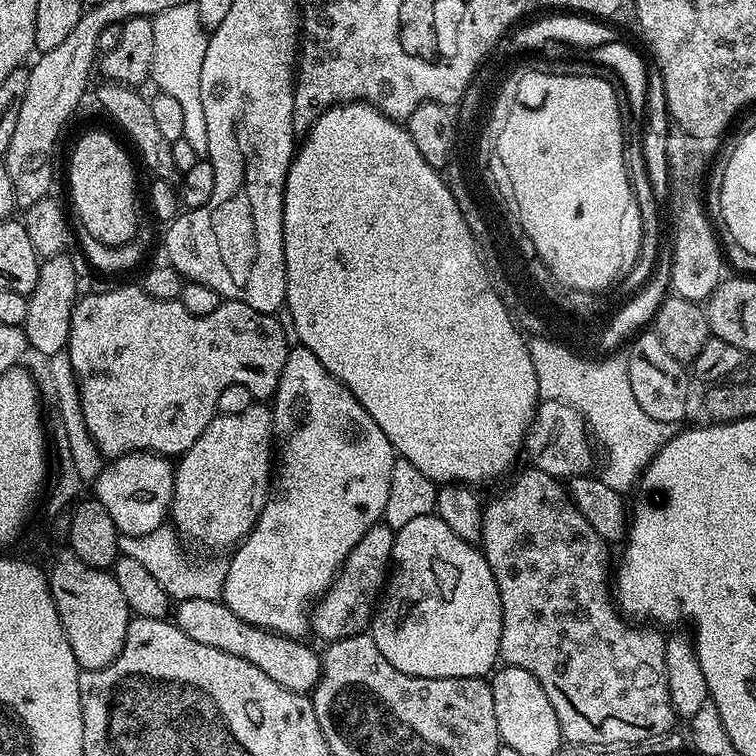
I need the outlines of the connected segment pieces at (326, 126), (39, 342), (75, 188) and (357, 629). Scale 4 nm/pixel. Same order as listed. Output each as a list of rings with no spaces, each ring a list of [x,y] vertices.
[[[353,102],[353,103],[351,103],[351,104],[336,104],[336,105],[335,105],[335,106],[333,106],[333,108],[328,108],[328,109],[327,109],[327,110],[325,110],[325,112],[323,112],[323,113],[322,113],[322,115],[320,115],[320,116],[319,116],[319,118],[317,118],[317,119],[316,119],[316,121],[314,121],[314,123],[313,123],[313,124],[312,124],[312,127],[311,127],[311,128],[309,128],[309,129],[308,129],[308,131],[307,131],[307,133],[306,133],[306,135],[305,135],[305,136],[304,136],[304,137],[303,137],[303,140],[302,140],[302,143],[301,143],[301,144],[300,144],[300,145],[299,145],[299,147],[297,147],[297,149],[296,149],[296,151],[295,151],[295,153],[294,153],[294,155],[293,155],[293,158],[292,158],[292,165],[291,165],[291,166],[290,166],[290,170],[289,170],[289,171],[288,171],[288,173],[287,173],[287,174],[286,174],[286,186],[285,186],[285,187],[284,187],[284,253],[285,253],[285,254],[286,254],[286,313],[287,313],[287,312],[288,312],[288,316],[289,316],[289,318],[290,318],[290,319],[292,319],[292,328],[293,328],[293,329],[292,329],[292,328],[291,328],[291,331],[292,331],[292,332],[293,332],[293,333],[294,333],[294,336],[295,336],[295,332],[294,332],[294,331],[296,331],[296,336],[297,336],[297,338],[298,338],[298,339],[300,339],[300,340],[297,340],[297,341],[298,341],[298,344],[299,344],[299,347],[302,347],[302,348],[308,348],[308,349],[310,349],[310,351],[312,351],[312,353],[313,353],[313,354],[314,354],[314,358],[318,358],[318,362],[322,362],[322,366],[326,366],[326,370],[330,370],[330,374],[334,374],[334,378],[338,378],[338,379],[339,379],[339,380],[340,380],[340,381],[342,381],[342,383],[344,383],[344,385],[346,385],[346,386],[347,386],[347,387],[348,387],[348,389],[349,389],[349,390],[350,390],[350,394],[354,394],[354,398],[358,398],[358,402],[362,402],[362,406],[363,406],[363,407],[364,407],[364,409],[365,409],[365,410],[366,410],[366,414],[370,414],[370,415],[371,415],[371,416],[372,416],[372,417],[373,417],[373,418],[374,418],[374,422],[378,422],[378,426],[379,426],[379,427],[380,427],[380,429],[381,429],[381,430],[382,430],[382,434],[386,434],[386,438],[387,438],[387,439],[388,439],[388,441],[390,441],[390,442],[391,442],[391,444],[392,444],[392,446],[393,446],[393,449],[395,449],[395,451],[396,451],[396,452],[397,452],[397,453],[399,453],[399,455],[400,455],[400,456],[401,456],[401,457],[403,457],[403,459],[405,459],[405,460],[409,460],[409,461],[410,461],[410,462],[414,462],[414,466],[418,466],[418,470],[422,470],[422,474],[426,474],[426,478],[430,478],[430,479],[431,479],[431,480],[433,480],[433,481],[434,481],[434,482],[435,482],[435,483],[436,483],[436,484],[437,484],[437,485],[441,485],[441,484],[462,484],[462,485],[469,485],[469,486],[479,486],[479,485],[478,485],[478,484],[484,484],[484,483],[486,483],[486,482],[487,482],[487,480],[496,480],[496,479],[498,479],[498,478],[499,478],[499,476],[500,476],[500,475],[502,475],[502,474],[503,474],[503,472],[505,472],[505,474],[508,474],[508,473],[511,473],[511,472],[512,472],[512,471],[513,471],[513,468],[514,468],[514,465],[512,465],[512,463],[514,463],[514,462],[515,462],[515,460],[516,460],[516,459],[518,459],[518,458],[519,458],[519,456],[522,456],[522,449],[523,449],[523,446],[524,446],[524,436],[525,436],[525,435],[526,435],[526,433],[527,433],[527,432],[528,432],[528,427],[530,427],[530,426],[531,426],[531,425],[532,425],[532,416],[533,416],[533,414],[535,414],[535,412],[536,412],[536,410],[537,410],[537,407],[538,407],[538,397],[539,397],[539,396],[540,396],[540,391],[539,391],[539,390],[538,390],[538,378],[537,378],[537,377],[536,377],[536,375],[535,375],[535,374],[534,374],[534,362],[533,362],[533,361],[532,361],[532,359],[531,359],[531,358],[530,358],[530,354],[529,354],[529,353],[528,353],[528,346],[529,346],[529,341],[528,341],[528,340],[527,340],[527,339],[526,339],[526,336],[525,336],[525,333],[524,333],[524,332],[523,332],[523,331],[521,331],[521,329],[520,329],[520,328],[519,328],[519,327],[517,327],[517,326],[516,326],[516,324],[515,324],[515,322],[514,322],[514,321],[513,321],[513,320],[512,320],[512,318],[511,318],[511,316],[510,316],[510,314],[509,314],[509,313],[508,313],[508,312],[507,312],[507,306],[505,306],[505,305],[504,305],[504,304],[503,304],[503,302],[502,302],[502,301],[500,301],[500,298],[499,298],[499,294],[498,294],[498,293],[496,293],[496,291],[495,291],[495,289],[494,289],[494,288],[493,288],[493,287],[492,287],[492,282],[491,282],[491,281],[490,281],[490,280],[489,280],[489,277],[488,277],[488,271],[487,271],[487,269],[486,269],[486,268],[485,268],[485,265],[484,265],[484,261],[483,261],[483,259],[482,259],[482,257],[481,257],[481,251],[480,251],[480,249],[479,249],[479,247],[478,247],[478,245],[477,245],[477,243],[476,243],[476,240],[475,240],[475,238],[474,238],[474,237],[473,237],[473,236],[472,236],[472,234],[471,234],[471,232],[470,232],[470,228],[469,228],[469,227],[468,227],[468,225],[467,225],[467,224],[466,224],[466,220],[465,220],[465,218],[464,218],[464,217],[463,217],[463,216],[462,216],[462,211],[460,211],[460,210],[459,210],[459,208],[458,208],[458,202],[456,202],[456,201],[455,201],[455,196],[454,196],[454,194],[452,194],[452,193],[451,193],[451,190],[450,190],[450,188],[449,188],[449,181],[448,181],[448,180],[447,180],[447,179],[445,179],[445,178],[444,178],[444,180],[443,180],[443,178],[442,178],[442,177],[440,177],[440,175],[441,175],[441,173],[440,173],[440,172],[439,172],[439,171],[437,171],[437,169],[435,169],[435,168],[432,168],[432,167],[430,167],[430,165],[428,165],[428,163],[427,163],[427,162],[426,162],[426,158],[422,158],[422,154],[418,154],[418,146],[414,146],[414,138],[410,138],[410,134],[409,134],[409,133],[408,133],[408,130],[407,130],[407,127],[405,127],[405,125],[404,125],[404,124],[403,124],[403,123],[400,123],[400,122],[397,122],[397,121],[394,121],[394,120],[391,120],[391,118],[390,118],[390,117],[388,117],[388,116],[384,116],[384,115],[382,115],[382,114],[381,114],[381,113],[380,113],[380,112],[379,112],[379,111],[378,111],[378,110],[377,110],[377,108],[375,108],[375,106],[374,106],[374,105],[373,105],[373,104],[365,104],[365,103],[363,103],[363,102]]]
[[[63,252],[45,257],[41,261],[38,282],[29,293],[26,322],[22,326],[28,345],[34,352],[36,350],[44,358],[51,358],[67,347],[70,318],[79,296],[76,266],[68,254]]]
[[[88,132],[73,146],[68,160],[71,211],[74,216],[76,211],[83,231],[89,232],[93,240],[107,244],[124,244],[137,235],[136,172],[132,169],[129,149],[121,144],[108,132]]]
[[[383,522],[372,525],[364,535],[362,542],[350,550],[346,562],[340,568],[331,586],[316,601],[310,613],[310,628],[324,642],[359,636],[371,625],[378,601],[386,587],[386,581],[392,568],[392,551],[394,550],[395,531]]]

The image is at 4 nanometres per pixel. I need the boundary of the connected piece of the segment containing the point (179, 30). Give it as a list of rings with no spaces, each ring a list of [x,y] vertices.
[[[186,2],[182,6],[170,6],[170,10],[159,12],[152,20],[154,26],[154,62],[152,63],[151,83],[161,92],[170,94],[182,109],[184,137],[190,142],[197,158],[208,155],[210,141],[206,135],[206,114],[202,110],[202,58],[206,58],[209,33],[198,18],[195,3]]]

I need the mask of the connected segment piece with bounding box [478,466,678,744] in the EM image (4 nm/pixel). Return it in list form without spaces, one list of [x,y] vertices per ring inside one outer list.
[[[525,466],[524,469],[511,473],[508,488],[496,492],[487,498],[483,505],[481,536],[478,544],[484,553],[486,562],[491,566],[492,573],[498,586],[498,594],[502,602],[502,638],[500,639],[500,660],[505,665],[521,668],[534,678],[546,690],[546,698],[550,698],[550,706],[554,706],[554,714],[558,714],[558,726],[561,737],[569,744],[609,744],[610,742],[642,742],[646,738],[658,738],[662,734],[673,731],[674,722],[678,717],[674,706],[670,702],[670,686],[666,682],[666,650],[665,637],[655,632],[652,626],[637,626],[629,622],[622,615],[619,607],[614,603],[613,593],[610,591],[610,564],[608,568],[609,545],[582,518],[578,506],[568,496],[567,487],[557,477],[546,474],[540,468]]]

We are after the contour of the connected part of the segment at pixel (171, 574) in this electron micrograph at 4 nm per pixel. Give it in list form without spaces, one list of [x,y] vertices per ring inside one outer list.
[[[168,524],[146,535],[121,535],[121,555],[135,558],[157,579],[167,595],[176,602],[190,598],[217,600],[223,595],[227,563],[192,562],[185,554],[179,533]]]

